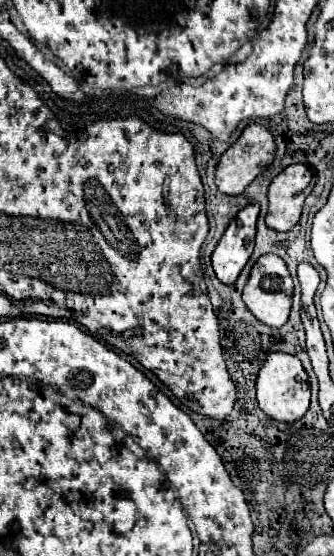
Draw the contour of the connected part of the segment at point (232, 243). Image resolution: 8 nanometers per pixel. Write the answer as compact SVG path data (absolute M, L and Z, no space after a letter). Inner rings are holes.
M249 205L237 213L221 241L217 243L211 261L217 279L225 285L233 285L247 265L253 243L255 243L255 221L259 215L259 205Z

